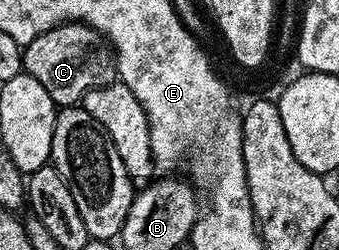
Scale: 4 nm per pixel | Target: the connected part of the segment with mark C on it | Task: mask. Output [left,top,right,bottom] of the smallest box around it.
[23,24,118,106]

